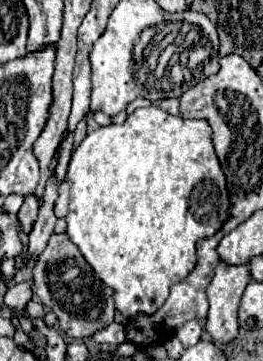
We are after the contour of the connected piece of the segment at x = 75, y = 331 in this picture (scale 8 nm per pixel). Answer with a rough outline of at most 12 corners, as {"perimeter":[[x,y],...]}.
{"perimeter":[[65,233],[33,263],[43,305],[73,339],[113,323],[113,291]]}

